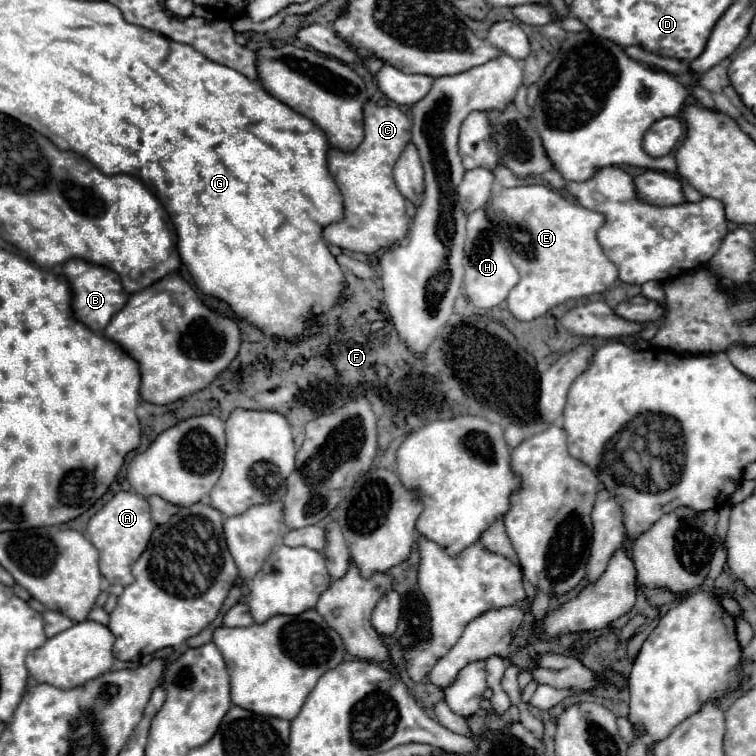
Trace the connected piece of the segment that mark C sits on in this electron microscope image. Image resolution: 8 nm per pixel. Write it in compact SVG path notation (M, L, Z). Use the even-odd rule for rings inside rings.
M366 102L364 106L364 142L354 152L330 150L328 168L338 184L338 190L344 198L344 220L324 228L324 240L340 246L348 252L374 254L380 248L386 248L402 240L408 232L408 216L404 208L404 196L398 192L392 168L404 146L410 142L412 122L394 106L376 106ZM364 220L364 226L362 226Z

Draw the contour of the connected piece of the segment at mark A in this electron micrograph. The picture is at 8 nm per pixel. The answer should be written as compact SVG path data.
M118 492L100 512L96 512L90 518L86 528L86 538L98 548L100 572L110 584L120 584L120 586L132 584L134 576L130 568L148 546L154 526L156 524L150 518L150 506L146 498L136 492Z

